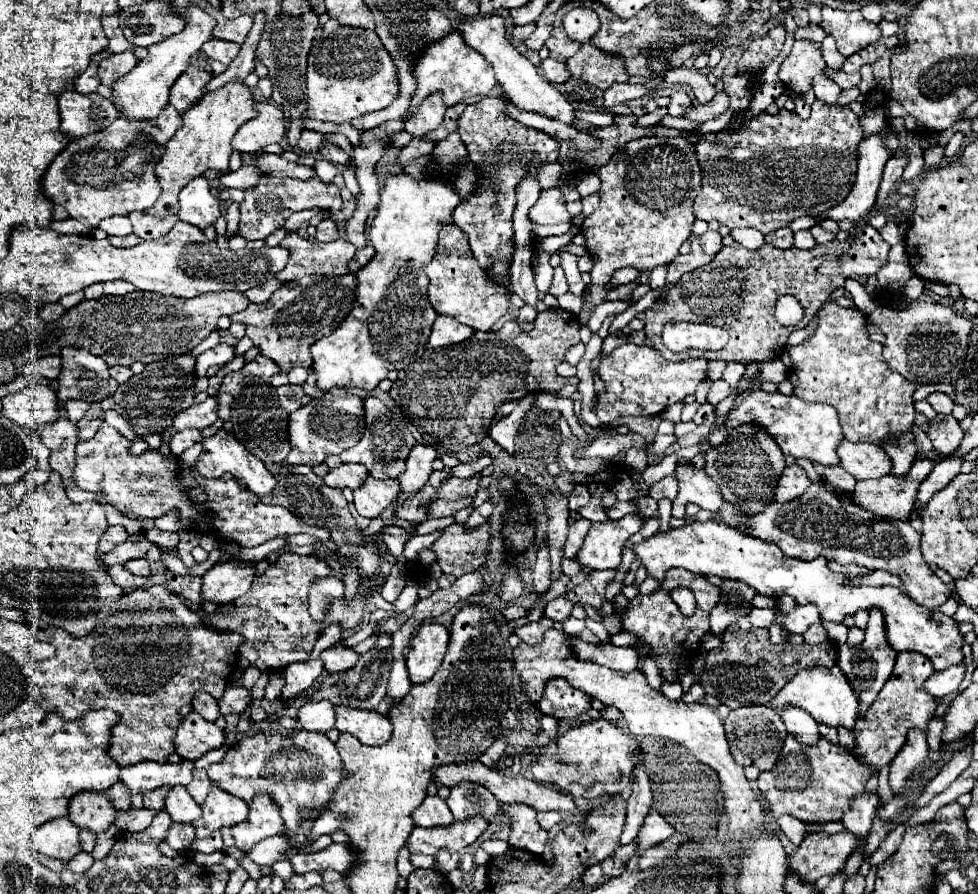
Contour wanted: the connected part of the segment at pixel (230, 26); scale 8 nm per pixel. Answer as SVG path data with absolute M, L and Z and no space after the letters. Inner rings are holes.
M204 3L204 9L208 11L208 15L212 15L216 19L216 27L212 31L212 37L222 39L222 41L234 41L234 43L242 43L248 35L248 31L252 29L254 17L250 15L242 15L236 19L226 19L220 9L214 9L210 3Z

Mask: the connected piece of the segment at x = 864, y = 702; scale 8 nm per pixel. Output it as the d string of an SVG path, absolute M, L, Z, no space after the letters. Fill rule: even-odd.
M874 609L874 611L870 611L870 621L868 621L864 643L858 647L848 647L848 645L838 647L838 667L844 671L846 679L852 683L852 689L856 691L856 697L860 699L858 719L866 715L870 703L876 699L876 695L880 693L880 689L884 687L884 683L892 675L894 663L896 663L896 651L892 651L892 647L886 641L886 629L884 629L882 613L878 609Z

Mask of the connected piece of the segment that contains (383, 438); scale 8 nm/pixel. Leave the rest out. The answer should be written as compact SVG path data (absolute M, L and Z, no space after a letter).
M366 397L364 407L366 407L364 437L352 449L342 451L340 459L344 463L362 463L364 467L368 467L368 473L376 479L398 479L404 471L404 461L412 445L416 443L414 427L410 427L410 421L406 415L402 415L400 411L396 413L396 409L386 407L378 397Z

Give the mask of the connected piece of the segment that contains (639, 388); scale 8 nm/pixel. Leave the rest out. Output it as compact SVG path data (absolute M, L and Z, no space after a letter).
M622 343L600 361L600 379L604 381L604 393L594 397L594 413L600 423L612 423L624 415L660 415L668 405L682 401L686 395L696 391L696 385L706 375L706 359L686 359L672 363L664 359L656 349L646 345Z

